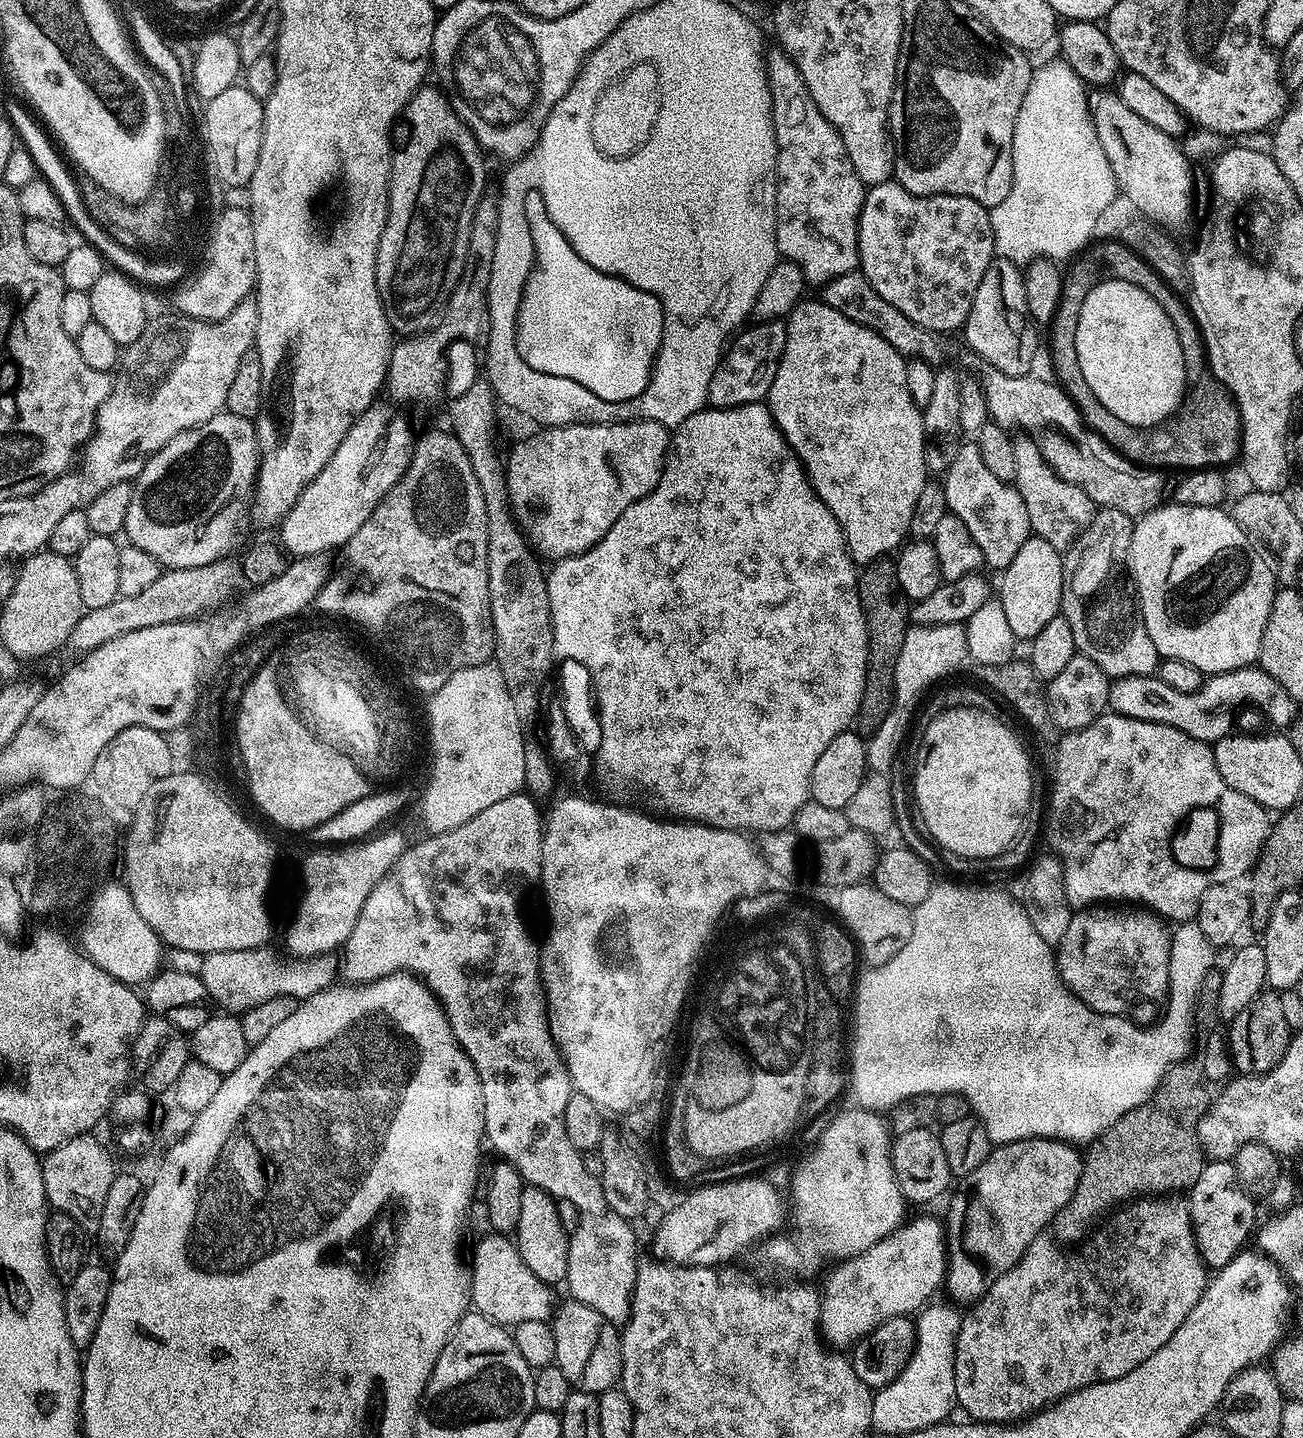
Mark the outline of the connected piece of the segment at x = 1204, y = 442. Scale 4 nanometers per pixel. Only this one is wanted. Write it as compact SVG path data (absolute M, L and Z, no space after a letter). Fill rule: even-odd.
M1113 238L1113 240L1104 240L1101 244L1095 244L1085 248L1071 261L1070 267L1072 269L1064 276L1064 289L1060 295L1060 305L1056 311L1056 317L1052 319L1050 325L1052 333L1048 336L1048 352L1052 355L1052 368L1056 371L1055 383L1059 384L1064 393L1074 402L1074 406L1084 419L1085 428L1101 436L1112 449L1118 454L1122 454L1127 460L1131 460L1133 464L1157 470L1169 470L1168 468L1195 470L1198 468L1216 468L1224 466L1220 464L1228 464L1231 460L1235 461L1240 454L1240 411L1237 410L1236 402L1232 399L1228 387L1209 369L1208 351L1204 348L1204 335L1200 333L1200 327L1197 326L1196 319L1192 317L1191 307L1185 301L1183 304L1180 301L1183 299L1178 293L1137 252L1127 248L1119 239ZM1104 280L1142 282L1146 294L1150 294L1150 298L1154 298L1154 302L1158 302L1162 306L1162 310L1166 310L1166 318L1170 318L1170 322L1174 322L1174 330L1178 334L1178 346L1182 346L1184 379L1186 381L1184 399L1180 401L1172 415L1167 416L1165 420L1158 422L1152 428L1139 428L1116 420L1114 414L1110 414L1110 410L1106 410L1106 406L1102 406L1102 402L1098 402L1098 398L1094 398L1094 390L1090 390L1086 378L1082 378L1082 366L1078 366L1078 342L1076 341L1078 322L1076 315L1080 313L1082 302L1086 302L1086 294L1090 290L1094 290L1094 286L1098 286Z

